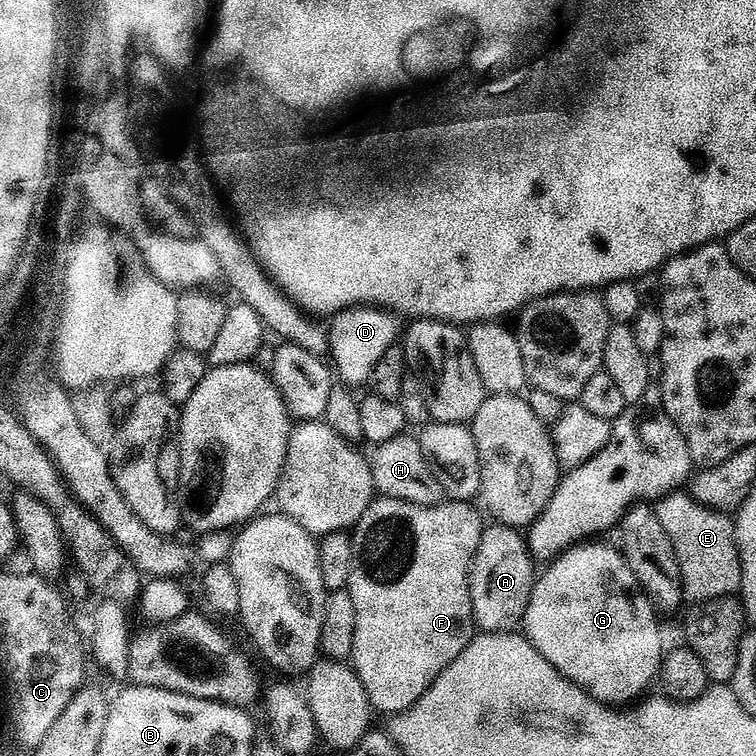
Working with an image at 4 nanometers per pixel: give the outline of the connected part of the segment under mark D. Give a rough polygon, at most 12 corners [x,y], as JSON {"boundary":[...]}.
{"boundary":[[375,306],[331,317],[335,375],[367,385],[402,336],[399,315]]}

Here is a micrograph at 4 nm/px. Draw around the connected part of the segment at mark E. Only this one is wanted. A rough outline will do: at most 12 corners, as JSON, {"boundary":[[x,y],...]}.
{"boundary":[[673,494],[655,505],[692,602],[732,598],[731,515]]}

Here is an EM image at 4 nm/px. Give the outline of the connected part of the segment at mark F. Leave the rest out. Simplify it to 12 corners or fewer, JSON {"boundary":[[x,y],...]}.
{"boundary":[[376,498],[350,664],[410,710],[477,635],[468,502]]}

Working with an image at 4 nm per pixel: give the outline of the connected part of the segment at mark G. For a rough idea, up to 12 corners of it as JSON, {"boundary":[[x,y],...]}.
{"boundary":[[569,548],[523,635],[605,706],[639,701],[666,647],[623,555]]}

